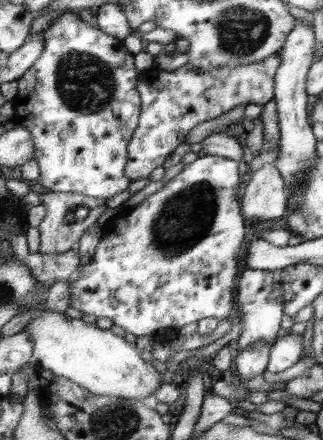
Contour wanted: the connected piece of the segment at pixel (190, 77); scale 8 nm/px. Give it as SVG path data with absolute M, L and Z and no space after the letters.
M277 51L259 62L236 67L223 65L201 70L186 63L175 71L167 71L154 64L149 70L141 72L137 78L137 90L143 109L138 128L129 140L126 175L131 181L148 178L155 168L163 166L163 162L199 122L213 120L245 102L264 105L273 100L280 65L280 52Z

